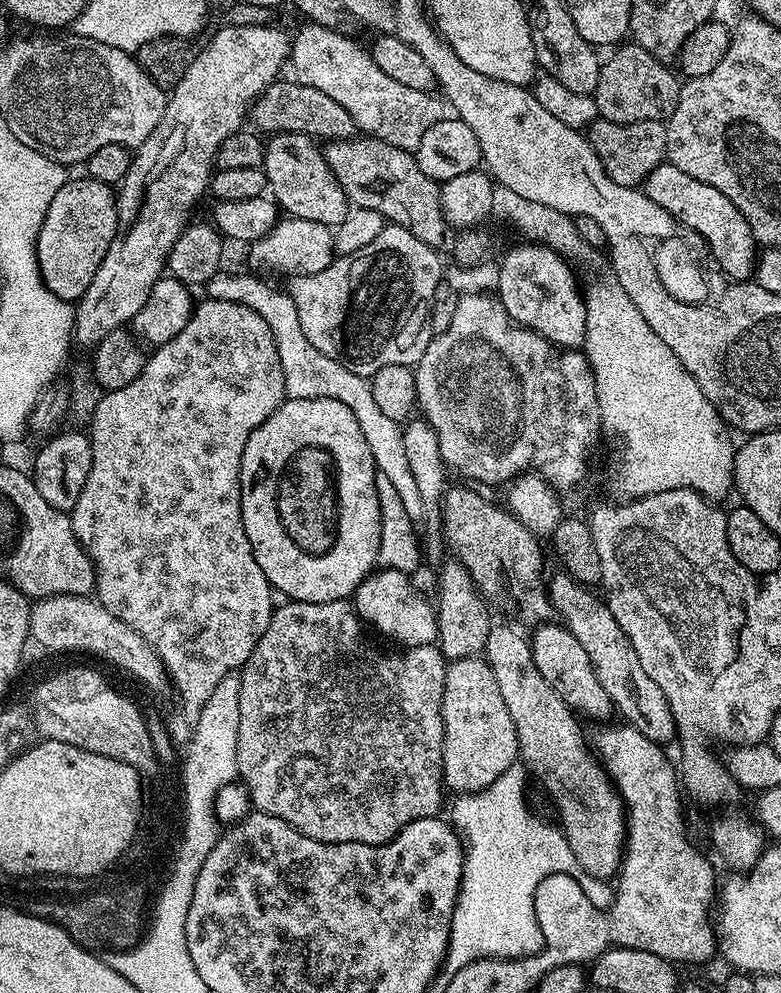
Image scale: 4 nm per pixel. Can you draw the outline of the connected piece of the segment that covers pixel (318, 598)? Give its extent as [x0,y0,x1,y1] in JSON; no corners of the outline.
[240,398,380,602]

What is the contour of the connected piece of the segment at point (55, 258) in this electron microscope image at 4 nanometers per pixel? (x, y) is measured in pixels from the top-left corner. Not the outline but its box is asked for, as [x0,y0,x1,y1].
[36,178,122,302]

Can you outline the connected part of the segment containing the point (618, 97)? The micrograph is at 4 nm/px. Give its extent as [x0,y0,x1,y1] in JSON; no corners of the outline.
[594,42,682,124]

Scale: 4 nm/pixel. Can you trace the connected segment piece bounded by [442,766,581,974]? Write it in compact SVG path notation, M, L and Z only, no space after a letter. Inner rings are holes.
M513 766L506 769L508 776L516 776L517 784L512 784L512 788L500 788L500 784L496 784L496 788L490 785L486 786L488 792L483 792L484 796L480 796L477 792L472 792L472 800L462 800L458 796L451 801L452 817L450 823L457 833L462 837L462 847L464 849L464 873L460 876L460 892L456 896L456 905L452 911L452 930L448 937L448 951L444 954L444 962L442 965L445 973L451 974L457 972L462 966L466 966L472 960L487 960L495 958L498 960L515 960L525 956L537 955L543 949L544 939L542 938L542 930L540 929L541 921L538 919L538 901L536 899L536 887L538 882L542 882L542 878L546 878L550 874L566 874L567 876L579 877L581 875L578 860L574 858L574 854L570 850L570 846L566 842L566 838L555 827L551 828L548 824L543 824L538 817L532 816L532 812L528 809L528 804L524 801L524 791L526 784L520 782L520 773L525 769L520 766Z

